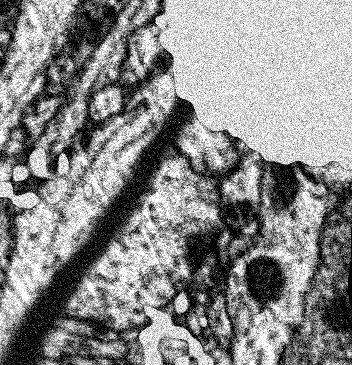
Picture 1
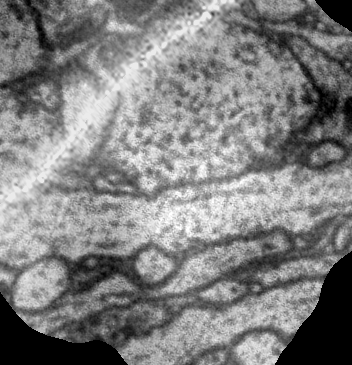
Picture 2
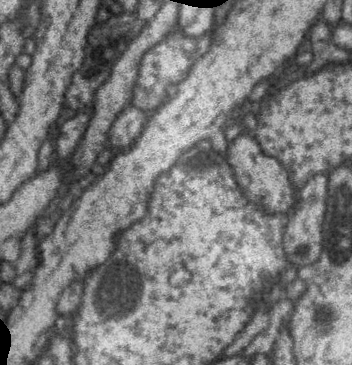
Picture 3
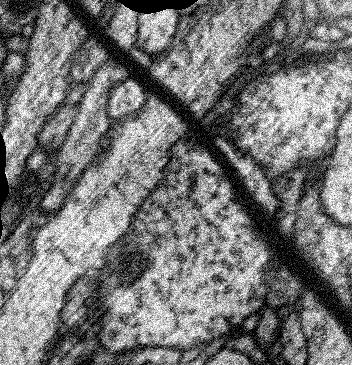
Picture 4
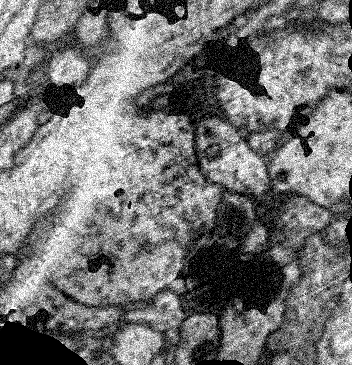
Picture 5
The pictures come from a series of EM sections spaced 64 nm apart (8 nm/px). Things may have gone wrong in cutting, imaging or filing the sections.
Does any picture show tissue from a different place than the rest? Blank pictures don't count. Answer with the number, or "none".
none

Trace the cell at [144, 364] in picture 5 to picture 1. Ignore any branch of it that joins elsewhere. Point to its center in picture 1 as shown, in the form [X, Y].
[167, 344]

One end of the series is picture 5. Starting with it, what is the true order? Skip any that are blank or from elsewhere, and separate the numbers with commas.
5, 2, 4, 1, 3

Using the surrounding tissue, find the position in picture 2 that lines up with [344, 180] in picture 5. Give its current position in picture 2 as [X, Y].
[3, 15]

